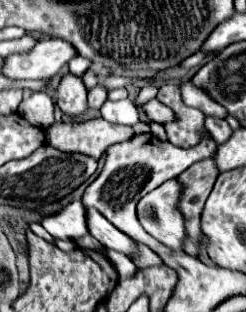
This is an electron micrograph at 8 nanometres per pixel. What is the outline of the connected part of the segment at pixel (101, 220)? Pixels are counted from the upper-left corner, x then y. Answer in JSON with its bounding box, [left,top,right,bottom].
[87,208,139,258]

